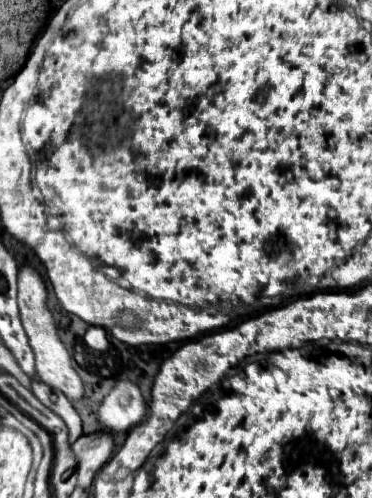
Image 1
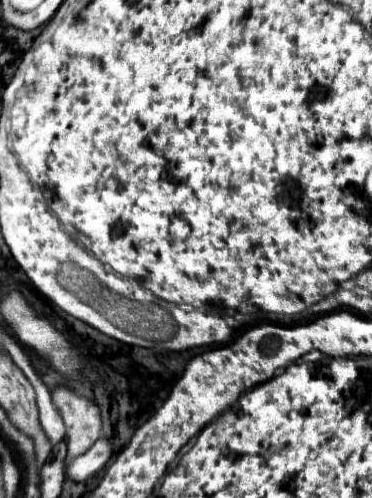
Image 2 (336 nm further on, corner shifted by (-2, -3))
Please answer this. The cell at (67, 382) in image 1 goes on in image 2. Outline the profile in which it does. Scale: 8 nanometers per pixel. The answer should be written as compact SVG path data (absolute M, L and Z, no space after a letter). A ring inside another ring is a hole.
M57 387L53 391L53 403L57 405L65 423L65 465L69 465L75 457L85 453L101 437L99 407L67 387Z

